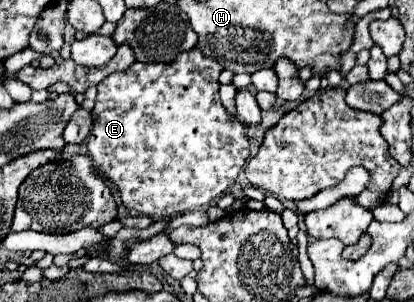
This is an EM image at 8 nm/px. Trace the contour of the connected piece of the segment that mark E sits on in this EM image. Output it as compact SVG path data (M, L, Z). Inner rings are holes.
M199 48L181 52L169 64L135 62L123 72L107 76L99 86L93 108L93 130L87 138L87 154L109 184L115 186L121 202L153 220L167 220L199 210L219 198L235 184L237 174L249 158L247 130L231 116L219 98L221 64L205 58Z

